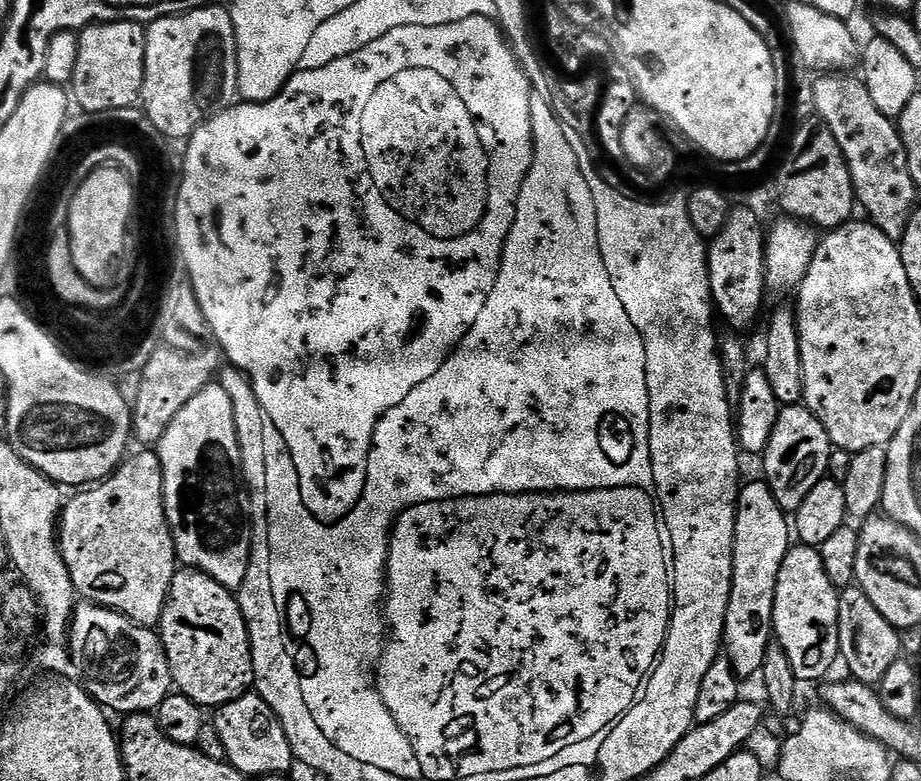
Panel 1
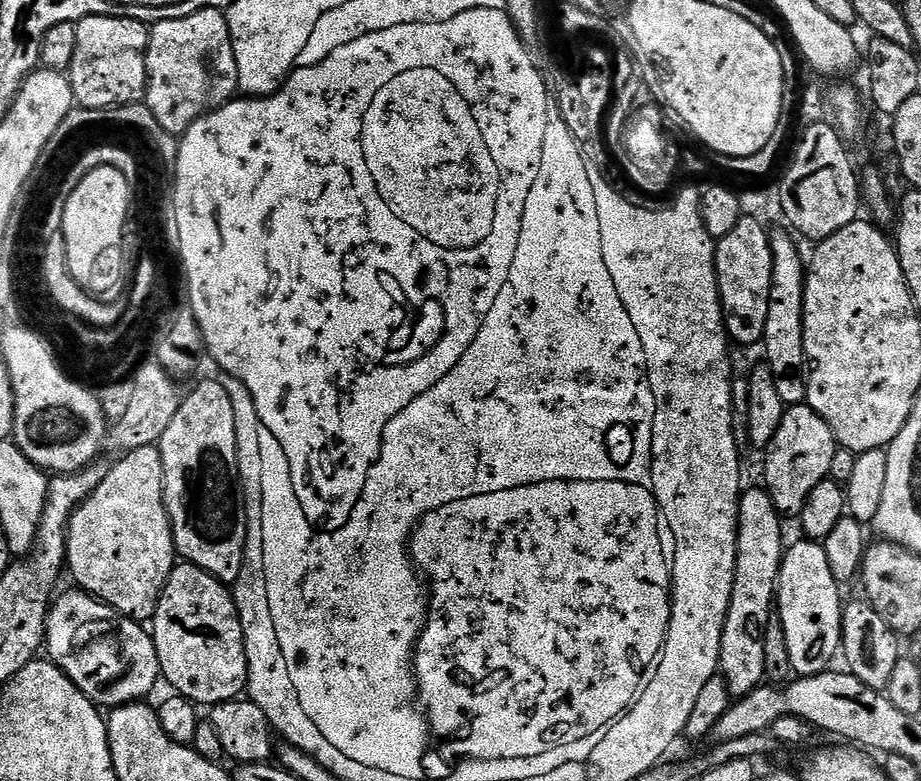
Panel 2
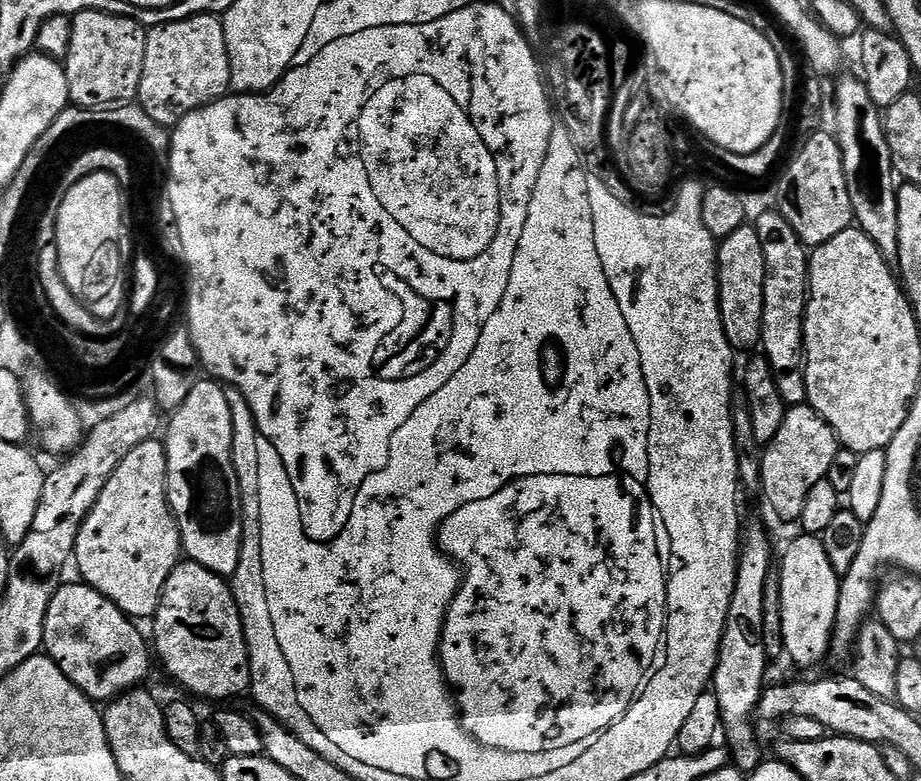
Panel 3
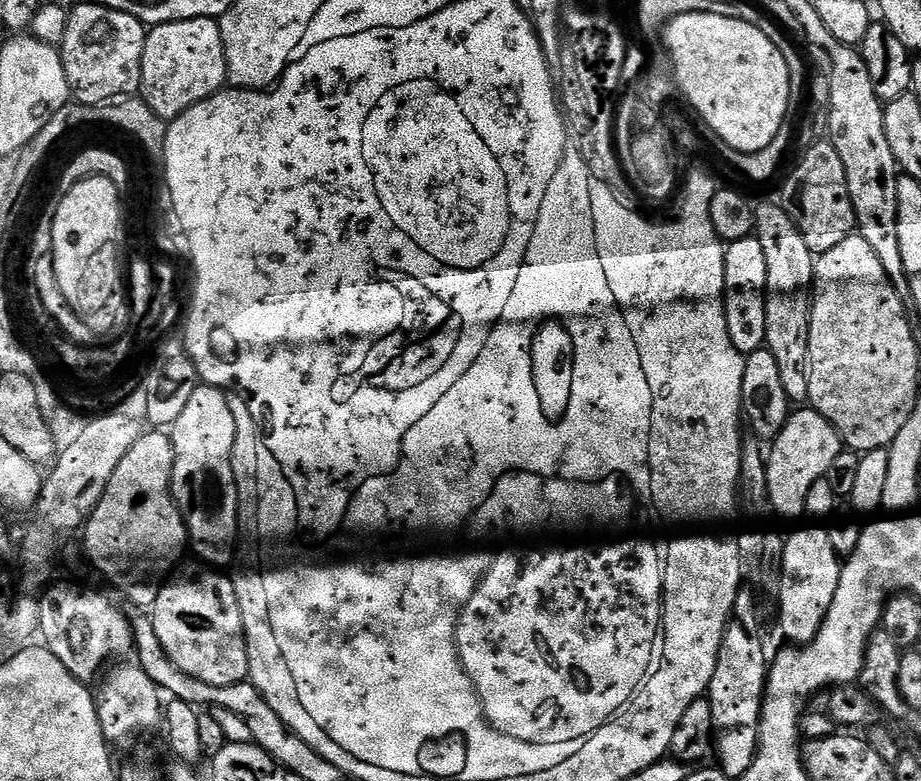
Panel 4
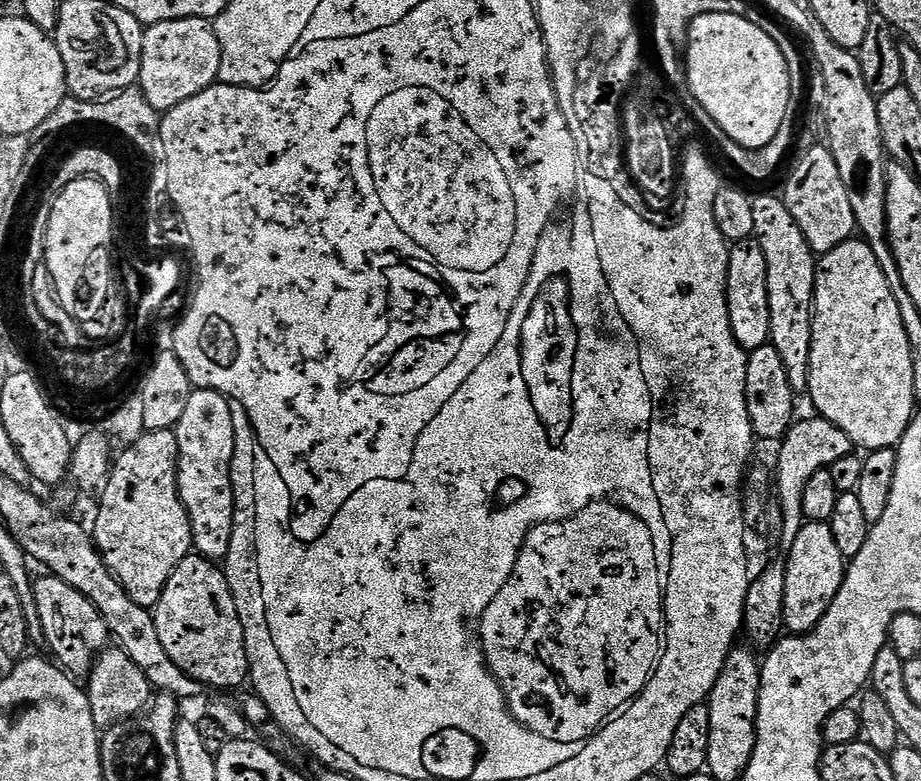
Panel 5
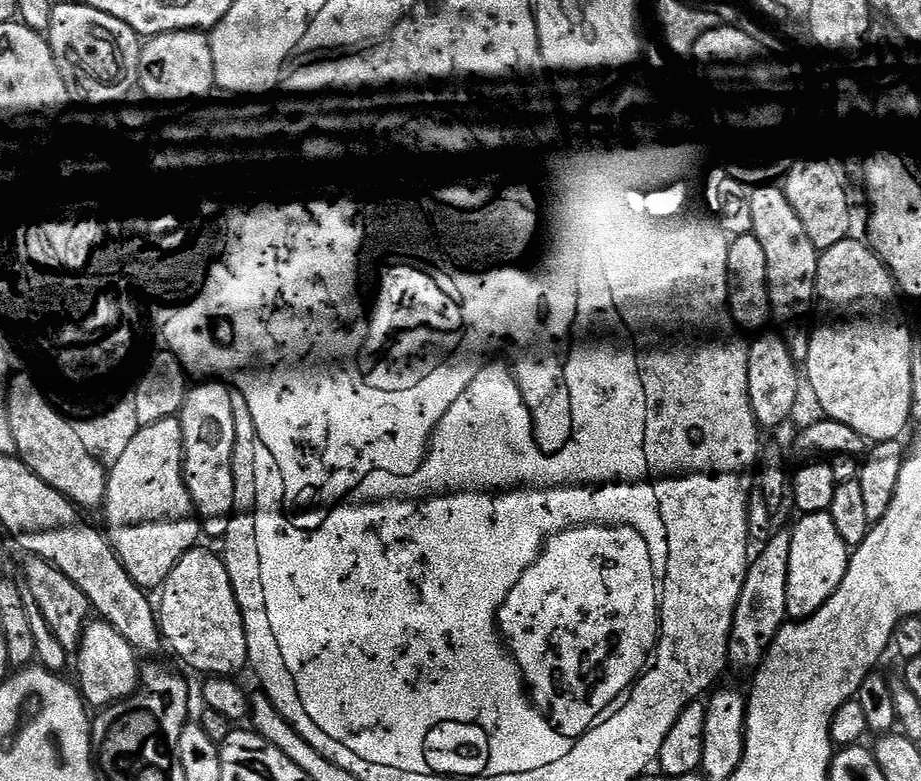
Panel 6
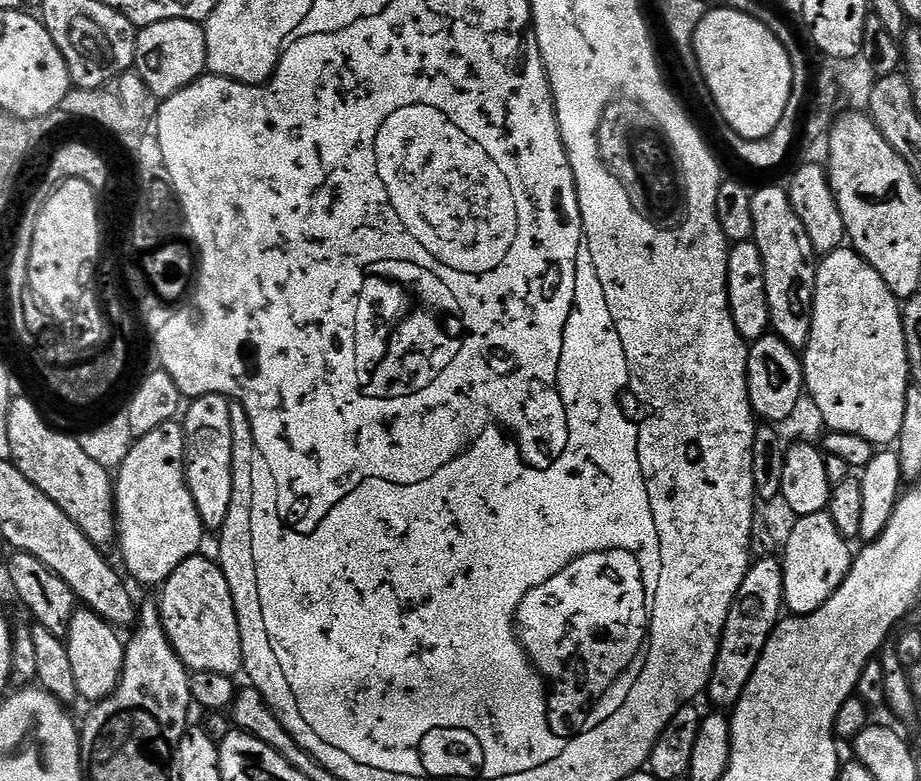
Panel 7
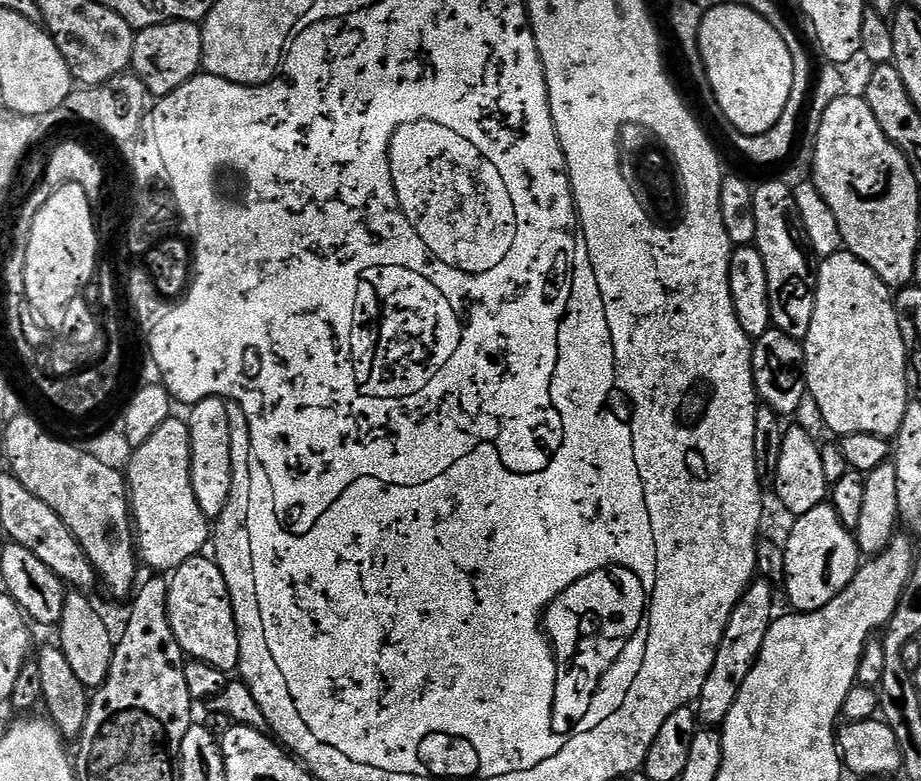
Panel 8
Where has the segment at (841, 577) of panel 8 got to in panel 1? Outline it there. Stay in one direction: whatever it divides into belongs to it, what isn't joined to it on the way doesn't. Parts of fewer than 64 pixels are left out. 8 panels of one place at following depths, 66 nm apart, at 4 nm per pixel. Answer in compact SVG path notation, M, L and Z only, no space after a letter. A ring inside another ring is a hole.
M797 543L789 547L786 558L782 562L782 570L778 570L778 590L774 598L774 618L772 627L774 636L780 642L786 657L790 660L797 681L823 681L828 671L840 660L840 643L838 642L838 602L840 592L826 578L826 570L822 566L819 548Z

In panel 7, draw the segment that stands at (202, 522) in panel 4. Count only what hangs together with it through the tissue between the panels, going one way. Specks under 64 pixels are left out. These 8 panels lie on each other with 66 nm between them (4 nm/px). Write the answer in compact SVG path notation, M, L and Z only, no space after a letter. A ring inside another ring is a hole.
M210 394L198 396L187 405L182 416L184 440L188 444L186 471L190 494L205 529L219 530L224 527L226 514L230 514L230 502L234 494L232 455L234 454L234 429L230 426L232 404L229 397Z

